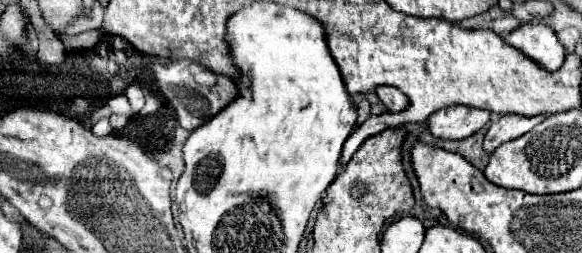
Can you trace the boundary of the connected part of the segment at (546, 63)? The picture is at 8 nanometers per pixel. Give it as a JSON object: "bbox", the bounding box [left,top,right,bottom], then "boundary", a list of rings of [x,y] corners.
{"bbox":[504,22,566,72],"boundary":[[[526,22],[516,30],[512,30],[510,34],[506,34],[504,40],[514,48],[522,50],[526,56],[536,60],[542,68],[550,72],[558,70],[558,66],[562,66],[566,56],[566,50],[558,42],[556,34],[544,24]]]}

